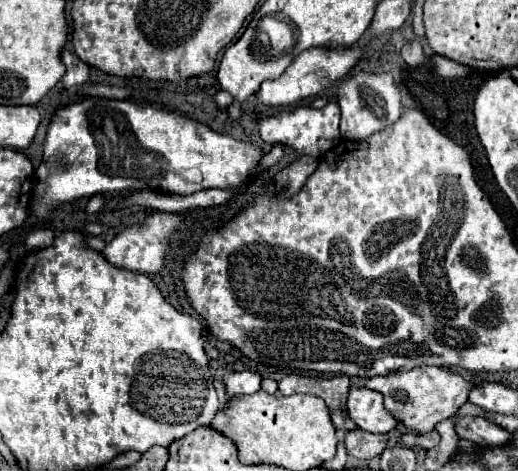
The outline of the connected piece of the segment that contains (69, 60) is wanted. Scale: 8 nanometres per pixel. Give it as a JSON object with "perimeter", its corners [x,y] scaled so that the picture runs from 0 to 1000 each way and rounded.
{"perimeter":[[[120,104],[116,125],[120,125],[120,134],[127,138],[127,155],[124,155],[124,163],[120,163],[124,185],[158,180],[158,176],[166,176],[166,172],[174,168],[174,146],[170,146],[166,134],[154,130],[139,108]]]}

